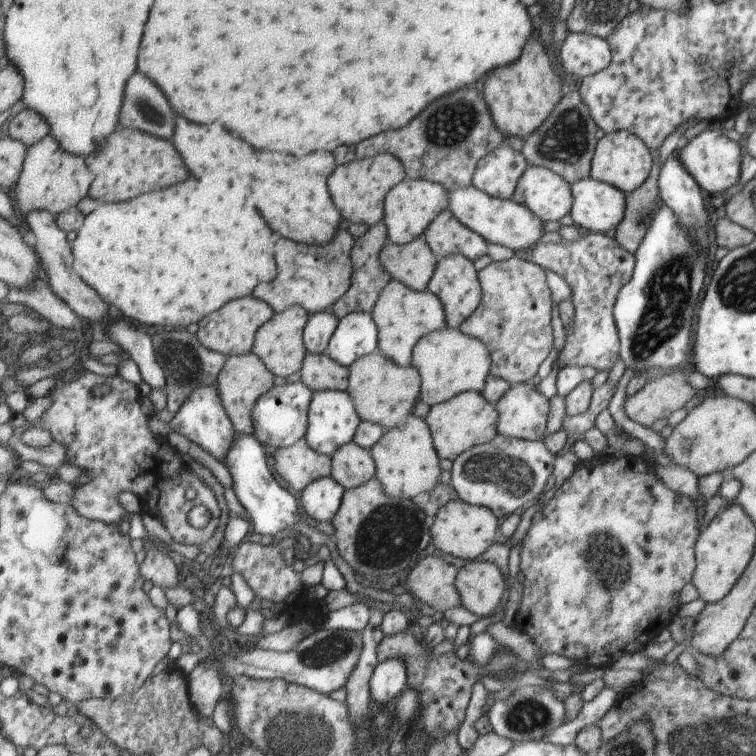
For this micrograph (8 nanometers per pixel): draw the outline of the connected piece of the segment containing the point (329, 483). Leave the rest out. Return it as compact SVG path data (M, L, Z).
M331 476L312 480L300 492L301 508L317 522L329 522L343 502L344 489Z

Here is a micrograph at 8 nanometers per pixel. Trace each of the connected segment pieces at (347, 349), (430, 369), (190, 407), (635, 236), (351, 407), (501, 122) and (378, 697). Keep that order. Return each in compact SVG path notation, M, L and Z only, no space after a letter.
M367 311L350 312L336 322L333 334L328 340L326 354L337 364L348 367L351 363L377 350L377 329Z
M446 326L421 338L412 348L411 366L420 375L419 400L428 407L443 403L463 391L480 392L492 359L486 346L476 338L467 336L458 328Z
M217 384L195 387L191 396L186 398L179 412L170 421L170 426L173 431L195 442L222 464L232 444L236 443L236 428L225 410Z
M653 170L653 176L649 176L641 188L637 187L637 191L625 194L627 205L624 208L624 218L615 228L612 237L627 252L632 253L639 246L648 230L648 220L652 219L652 214L661 203L657 186L657 172Z
M320 390L313 392L311 396L307 428L303 438L318 453L331 457L331 454L341 446L351 442L360 423L361 420L355 409L355 402L346 390Z
M528 40L519 59L506 67L497 67L489 71L482 82L481 92L493 124L506 139L515 136L525 140L547 120L555 110L556 104L563 98L559 86L563 82L553 74L549 59L537 40Z
M387 659L378 662L368 680L368 695L382 707L399 697L399 692L407 686L407 670L401 659Z

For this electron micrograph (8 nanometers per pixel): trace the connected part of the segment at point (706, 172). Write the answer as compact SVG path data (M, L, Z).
M719 129L703 131L693 138L687 140L678 152L681 164L684 165L692 175L693 180L701 185L705 192L710 195L723 192L739 182L739 164L741 164L741 150L735 142L729 142L723 134L719 134Z

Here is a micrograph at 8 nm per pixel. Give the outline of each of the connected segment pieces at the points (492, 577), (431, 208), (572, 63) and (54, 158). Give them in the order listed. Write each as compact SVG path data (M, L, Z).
M467 561L458 569L456 588L460 604L471 614L489 614L503 594L503 580L497 565L489 561Z
M403 179L397 188L389 192L389 200L384 200L387 242L402 245L421 236L425 227L443 210L447 209L447 194L437 182L427 179Z
M568 33L559 48L557 60L566 76L577 76L580 81L608 67L611 62L610 48L611 46L607 46L607 40L603 38L594 37L589 33Z
M49 133L40 143L28 148L28 156L20 179L12 190L12 194L15 202L19 204L19 209L26 216L31 211L39 209L59 215L77 206L87 196L91 184L93 184L93 174L89 172L83 155L75 156L65 152Z

